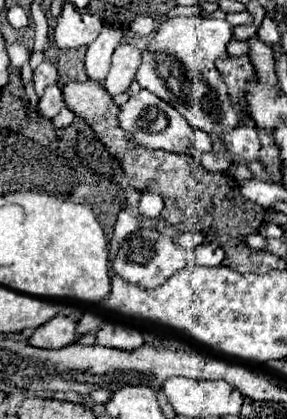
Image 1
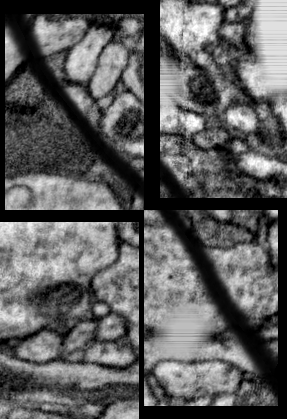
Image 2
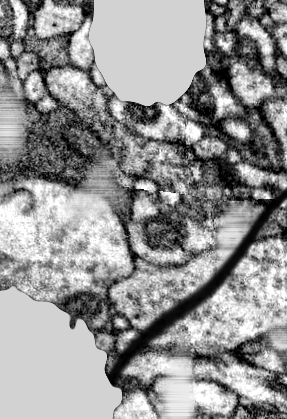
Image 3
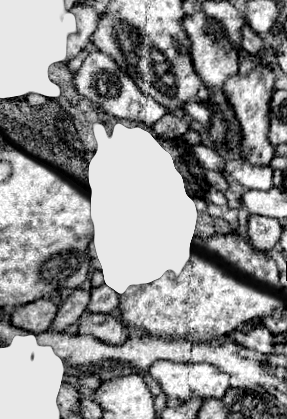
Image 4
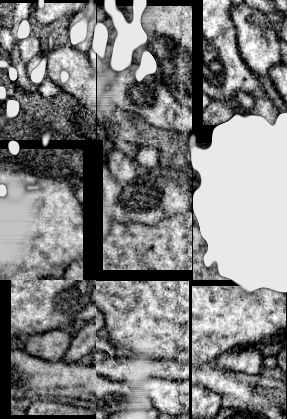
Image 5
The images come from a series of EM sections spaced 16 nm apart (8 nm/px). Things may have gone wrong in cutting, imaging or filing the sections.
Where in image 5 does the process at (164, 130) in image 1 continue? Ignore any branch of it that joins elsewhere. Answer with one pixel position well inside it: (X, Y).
(136, 89)

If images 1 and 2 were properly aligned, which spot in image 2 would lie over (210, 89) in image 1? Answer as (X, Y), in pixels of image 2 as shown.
(199, 71)

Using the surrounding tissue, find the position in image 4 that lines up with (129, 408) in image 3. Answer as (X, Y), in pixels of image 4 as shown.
(122, 392)

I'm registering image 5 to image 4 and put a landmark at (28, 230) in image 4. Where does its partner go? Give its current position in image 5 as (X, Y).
(21, 272)

